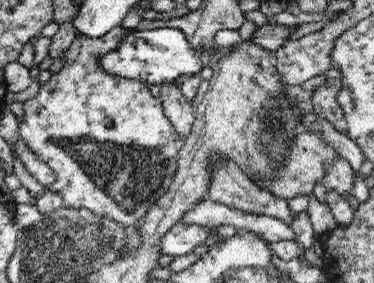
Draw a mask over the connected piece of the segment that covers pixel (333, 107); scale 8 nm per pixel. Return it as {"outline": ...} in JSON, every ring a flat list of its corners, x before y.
{"outline":[[332,78,326,84,316,89,311,94,314,112,326,113,327,119,334,124,334,127,343,134,348,134,347,121,344,110,339,104,337,93,341,90,342,80]]}

